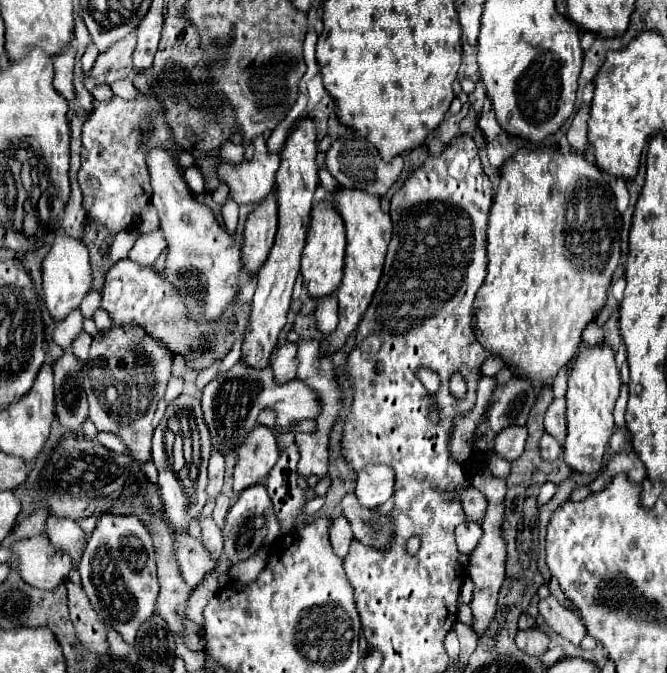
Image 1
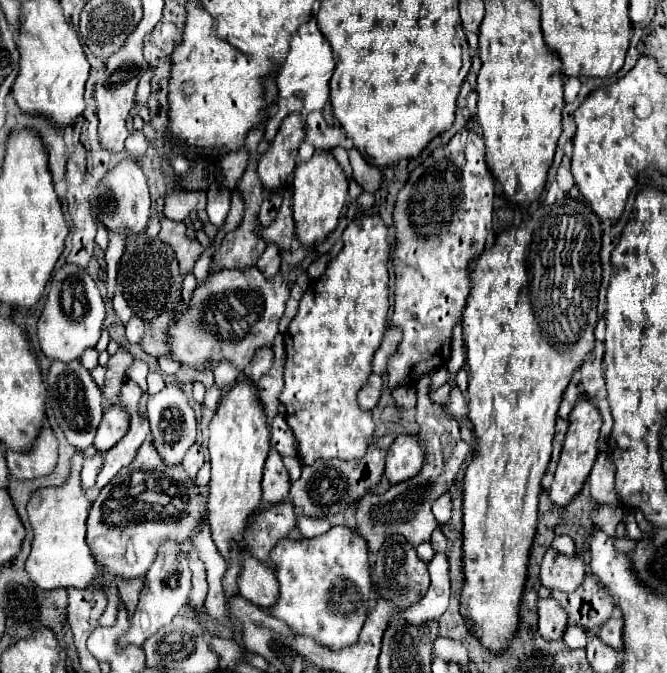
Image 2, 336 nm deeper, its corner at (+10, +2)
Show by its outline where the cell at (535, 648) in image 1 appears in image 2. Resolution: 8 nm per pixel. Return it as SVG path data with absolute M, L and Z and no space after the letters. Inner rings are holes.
M553 598L537 602L537 616L539 616L537 630L545 640L559 640L563 636L567 628L567 614Z

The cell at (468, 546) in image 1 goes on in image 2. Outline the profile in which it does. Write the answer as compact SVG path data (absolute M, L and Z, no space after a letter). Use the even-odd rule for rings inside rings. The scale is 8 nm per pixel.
M443 494L435 504L433 504L433 514L435 514L435 520L439 524L447 524L451 520L451 510L453 510L453 504L451 504L451 498L449 494Z

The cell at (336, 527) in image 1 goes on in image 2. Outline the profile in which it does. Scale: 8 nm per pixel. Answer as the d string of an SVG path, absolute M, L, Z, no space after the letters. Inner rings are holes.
M423 376L423 380L417 382L417 408L415 408L415 420L419 424L419 444L425 448L425 464L417 476L413 476L407 482L391 486L385 494L365 494L353 508L355 512L355 530L363 540L367 542L367 548L371 554L377 554L385 536L389 534L403 534L413 546L419 546L421 542L431 540L431 532L439 526L431 506L433 502L449 492L449 488L455 484L455 478L471 454L471 448L467 442L463 442L461 432L457 428L457 422L451 416L441 416L441 406L429 400L427 396L429 376Z

